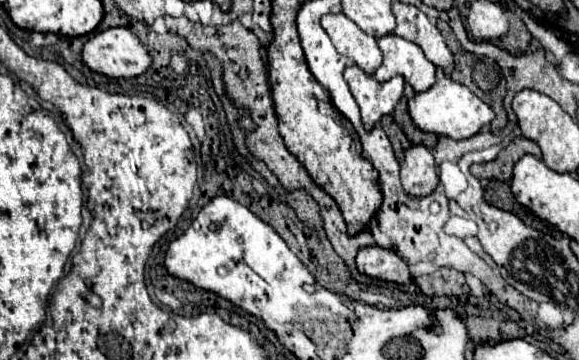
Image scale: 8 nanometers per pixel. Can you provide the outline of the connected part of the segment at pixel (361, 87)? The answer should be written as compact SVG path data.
M356 65L346 67L344 79L360 107L362 123L366 131L372 131L372 127L384 117L390 115L396 107L396 103L402 97L404 91L404 77L396 75L386 83L378 83L372 75L364 73Z

